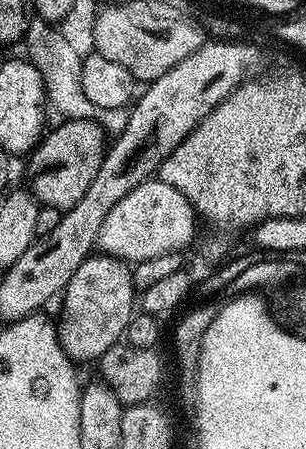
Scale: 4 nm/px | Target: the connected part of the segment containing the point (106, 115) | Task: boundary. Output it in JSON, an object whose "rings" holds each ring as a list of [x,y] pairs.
{"rings":[[[31,20],[24,41],[25,44],[34,45],[35,53],[32,54],[32,57],[35,62],[50,61],[44,65],[44,77],[48,82],[48,101],[51,106],[55,105],[63,113],[61,115],[63,118],[84,119],[90,117],[103,127],[111,127],[110,125],[118,127],[125,122],[126,109],[101,109],[96,107],[96,103],[88,103],[88,99],[84,95],[84,87],[80,83],[80,56],[72,51],[58,27],[49,21]]]}

